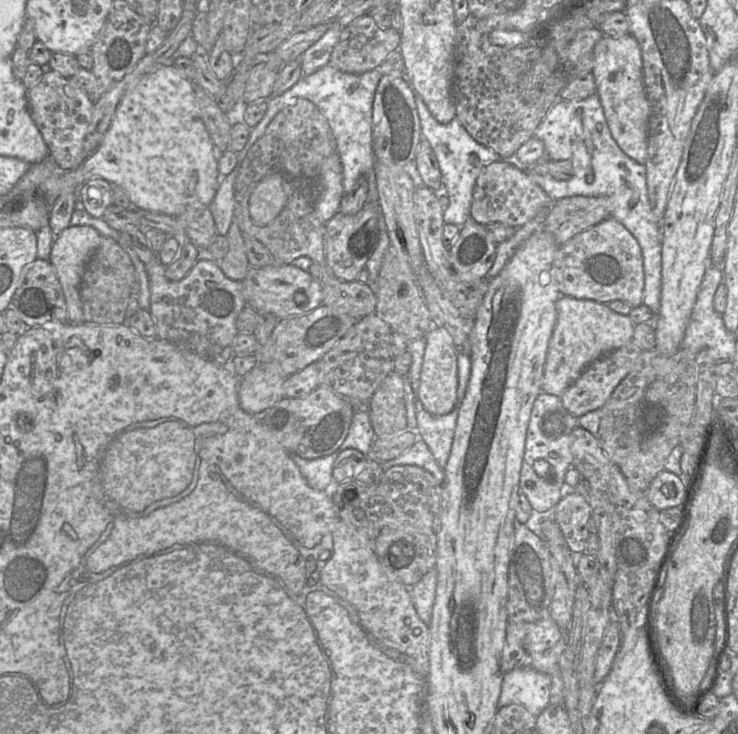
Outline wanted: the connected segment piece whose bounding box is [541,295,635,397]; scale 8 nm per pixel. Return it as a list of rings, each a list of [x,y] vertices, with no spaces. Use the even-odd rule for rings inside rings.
[[[562,295],[555,307],[556,323],[548,345],[541,388],[542,392],[561,397],[592,362],[630,342],[635,325],[628,315],[618,314],[607,304],[592,300]]]

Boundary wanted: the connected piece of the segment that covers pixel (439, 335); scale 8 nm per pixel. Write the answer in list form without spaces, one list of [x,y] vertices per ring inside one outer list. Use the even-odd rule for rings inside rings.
[[[438,327],[431,329],[424,336],[426,341],[420,373],[419,399],[423,407],[432,415],[445,415],[453,410],[457,401],[457,356],[449,333]]]

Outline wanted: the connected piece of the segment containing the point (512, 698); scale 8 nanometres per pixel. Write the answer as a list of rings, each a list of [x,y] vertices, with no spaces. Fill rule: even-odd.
[[[518,668],[503,674],[498,708],[510,704],[524,706],[536,718],[549,705],[551,675],[531,668]]]

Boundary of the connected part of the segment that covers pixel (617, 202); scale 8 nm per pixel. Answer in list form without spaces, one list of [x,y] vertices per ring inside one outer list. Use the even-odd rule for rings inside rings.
[[[594,94],[582,100],[559,100],[548,110],[545,117],[534,131],[533,137],[541,140],[545,148],[545,158],[561,161],[570,161],[573,175],[568,180],[555,179],[549,175],[539,175],[528,168],[524,168],[529,178],[539,185],[552,201],[572,196],[604,196],[612,202],[611,217],[623,224],[635,237],[640,245],[643,257],[644,290],[642,304],[652,312],[652,318],[647,322],[656,327],[661,298],[661,270],[662,270],[662,221],[652,211],[646,184],[646,168],[629,158],[612,138],[603,108],[598,95]]]

